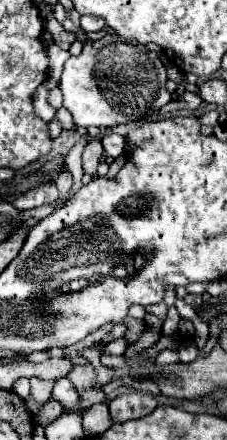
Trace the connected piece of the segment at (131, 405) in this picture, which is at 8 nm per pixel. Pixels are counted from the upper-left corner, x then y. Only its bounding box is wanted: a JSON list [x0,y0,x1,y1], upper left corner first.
[109,392,159,422]

